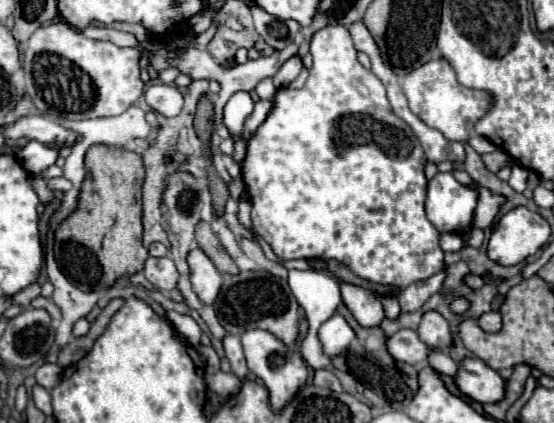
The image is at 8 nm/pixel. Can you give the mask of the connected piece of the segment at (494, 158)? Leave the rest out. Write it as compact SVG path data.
M495 149L492 153L483 154L481 156L487 169L493 173L497 173L504 165L513 165L511 157L507 153L503 153L501 149Z

